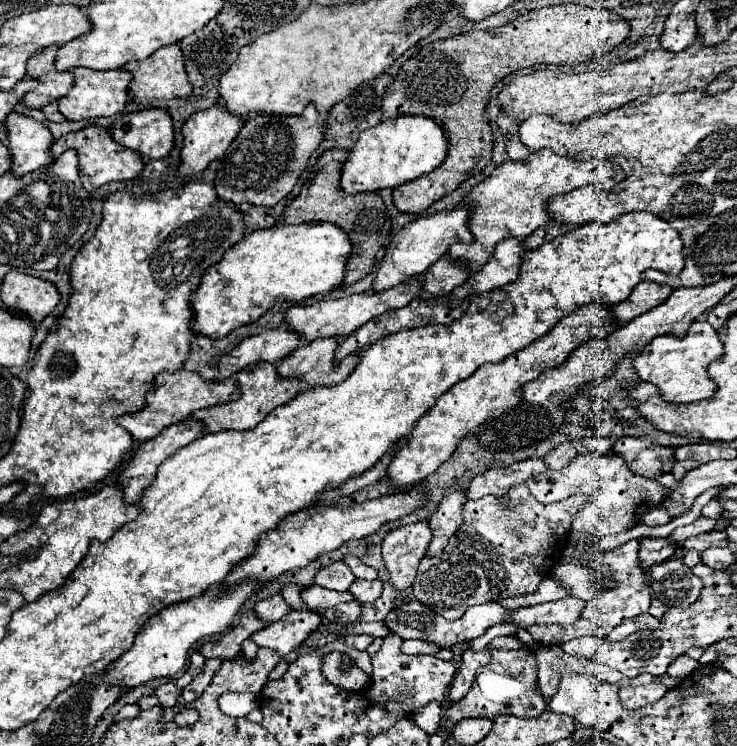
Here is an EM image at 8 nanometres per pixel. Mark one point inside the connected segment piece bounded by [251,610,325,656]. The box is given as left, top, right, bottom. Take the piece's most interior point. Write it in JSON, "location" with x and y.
{"location":[285,634]}

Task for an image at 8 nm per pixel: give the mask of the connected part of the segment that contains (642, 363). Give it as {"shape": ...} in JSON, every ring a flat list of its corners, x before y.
{"shape":[[695,320,685,336,657,336,633,358,633,366,641,380,661,388,661,396,669,402,691,404,715,394,715,382,707,374,707,366,721,356,721,340,707,320]]}

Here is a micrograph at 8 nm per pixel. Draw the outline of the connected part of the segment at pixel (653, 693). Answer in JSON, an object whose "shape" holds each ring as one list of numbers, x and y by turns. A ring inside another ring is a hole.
{"shape":[[653,682,647,686,635,686,635,688,621,688,619,690,619,700,623,702,625,708,637,710,643,708,651,702,657,702,657,698,663,698,667,692,667,686,661,682]]}

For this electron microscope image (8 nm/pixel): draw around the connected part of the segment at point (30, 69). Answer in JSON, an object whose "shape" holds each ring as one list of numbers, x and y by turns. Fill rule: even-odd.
{"shape":[[53,44,31,56,27,62,27,76,39,80,39,86,23,98,29,108,43,108,45,104,63,98,73,86,73,74,67,70,59,72,55,68,57,50,59,46]]}

